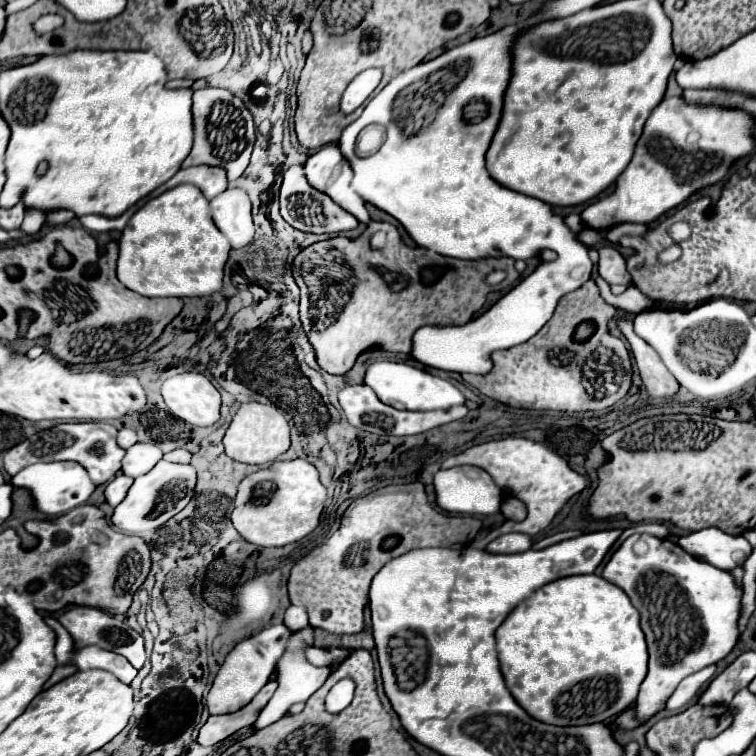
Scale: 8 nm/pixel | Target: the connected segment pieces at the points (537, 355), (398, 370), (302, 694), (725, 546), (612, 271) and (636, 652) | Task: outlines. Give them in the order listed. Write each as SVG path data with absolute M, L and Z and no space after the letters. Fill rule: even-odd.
M588 280L584 286L578 290L566 294L552 320L534 336L534 340L528 340L526 344L520 344L518 348L510 348L506 352L494 352L494 370L486 376L476 376L476 374L464 374L462 378L476 386L484 396L502 402L512 408L528 408L528 410L558 410L558 412L586 412L586 410L602 410L612 406L620 398L610 398L610 400L594 400L586 394L582 386L582 364L586 362L586 356L590 356L598 346L612 348L626 370L626 378L622 380L622 396L630 388L630 378L632 378L632 368L630 368L630 354L624 346L622 340L614 338L608 332L608 322L616 318L620 312L612 306L608 306L600 292L598 286ZM580 322L592 322L594 324L594 334L578 342L574 340L574 330Z
M371 348L363 352L357 361L357 363L367 363L364 384L370 386L384 404L402 408L402 410L446 410L466 402L464 394L448 380L432 376L430 372L414 368L404 362L391 362L392 359L391 353Z
M304 628L300 632L294 632L290 636L290 644L286 646L286 652L284 656L278 660L278 688L274 692L274 696L268 700L268 704L262 708L258 720L252 724L254 730L260 730L260 728L266 728L270 724L274 724L278 718L286 716L288 714L288 708L296 702L306 702L310 698L310 694L314 694L324 682L326 678L330 676L330 668L328 666L322 666L322 668L316 668L312 664L306 662L306 658L302 658L302 648L310 646L314 642L314 634L312 634L312 628Z
M714 526L686 534L686 552L702 556L716 568L730 570L750 556L752 546L744 536L730 536Z
M608 244L606 248L602 246L598 254L600 254L600 260L596 264L596 270L608 284L630 284L626 262L612 244Z
M596 574L568 576L542 586L508 614L495 639L510 694L544 724L606 722L636 700L646 676L648 650L640 616L616 584Z

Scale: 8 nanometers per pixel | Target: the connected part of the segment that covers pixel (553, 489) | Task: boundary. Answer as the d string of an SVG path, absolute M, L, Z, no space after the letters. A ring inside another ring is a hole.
M504 438L504 440L490 440L478 446L472 446L456 456L450 456L442 462L442 468L454 468L462 464L472 464L482 470L486 470L494 482L510 490L518 500L522 500L528 508L528 516L522 522L506 520L501 526L494 527L482 539L474 540L470 546L477 549L484 549L490 540L495 540L496 536L501 536L511 532L522 532L528 536L538 534L544 530L552 518L562 510L562 506L578 492L582 492L588 486L588 480L574 472L564 458L560 458L556 452L552 452L546 444L528 440L528 438Z

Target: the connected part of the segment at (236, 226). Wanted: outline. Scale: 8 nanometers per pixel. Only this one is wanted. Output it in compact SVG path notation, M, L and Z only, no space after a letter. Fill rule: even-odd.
M228 188L210 202L212 218L218 230L230 240L232 248L244 248L254 238L250 198L240 188Z

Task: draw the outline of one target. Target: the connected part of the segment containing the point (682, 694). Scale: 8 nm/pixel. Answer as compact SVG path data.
M708 666L708 668L700 670L700 672L696 672L696 674L692 674L692 676L684 678L684 680L678 684L676 692L668 698L666 710L678 710L678 708L686 706L686 704L700 692L700 688L702 688L706 682L712 680L714 672L716 672L716 666Z

